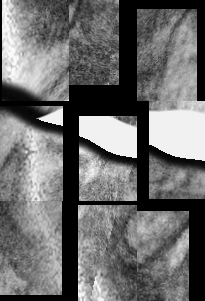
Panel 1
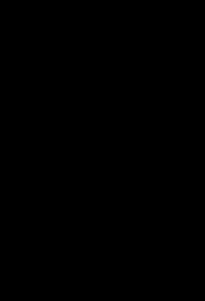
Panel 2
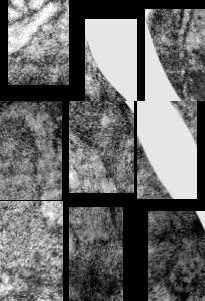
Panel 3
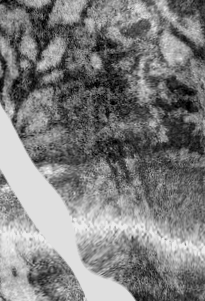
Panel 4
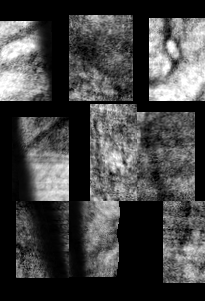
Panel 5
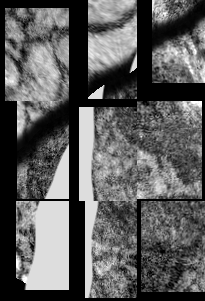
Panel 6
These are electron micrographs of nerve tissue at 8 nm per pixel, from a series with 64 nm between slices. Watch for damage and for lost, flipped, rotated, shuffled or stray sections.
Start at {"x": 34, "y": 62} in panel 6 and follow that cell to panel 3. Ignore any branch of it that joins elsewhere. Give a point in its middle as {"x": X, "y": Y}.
{"x": 15, "y": 39}

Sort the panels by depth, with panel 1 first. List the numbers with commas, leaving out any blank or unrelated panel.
1, 5, 6, 3, 4

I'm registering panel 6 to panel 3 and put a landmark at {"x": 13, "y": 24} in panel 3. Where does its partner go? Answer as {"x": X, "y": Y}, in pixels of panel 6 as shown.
{"x": 31, "y": 46}

